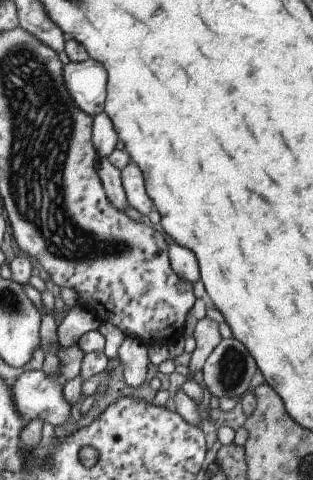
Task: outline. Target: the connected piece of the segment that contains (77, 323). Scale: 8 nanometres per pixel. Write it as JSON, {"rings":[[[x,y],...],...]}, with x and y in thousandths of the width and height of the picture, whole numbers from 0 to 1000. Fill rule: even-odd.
{"rings":[[[249,633],[224,642],[195,675],[182,679],[182,713],[198,725],[224,725],[224,721],[246,717],[259,700],[319,675],[319,667],[310,667],[275,642]]]}

